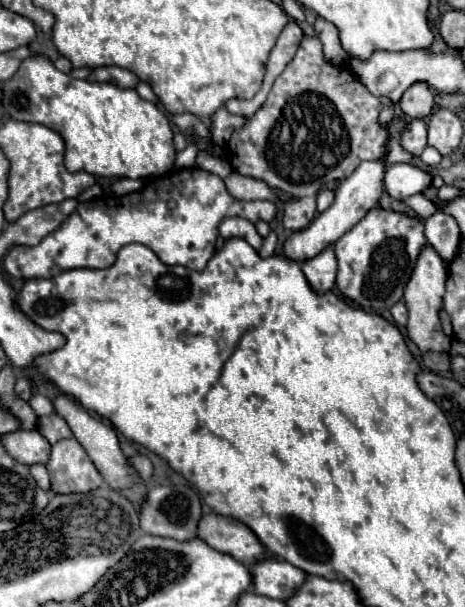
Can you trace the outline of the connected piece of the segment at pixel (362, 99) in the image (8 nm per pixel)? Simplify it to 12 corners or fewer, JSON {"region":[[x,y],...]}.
{"region":[[305,37],[233,131],[237,173],[315,217],[321,185],[381,155],[391,101]]}

